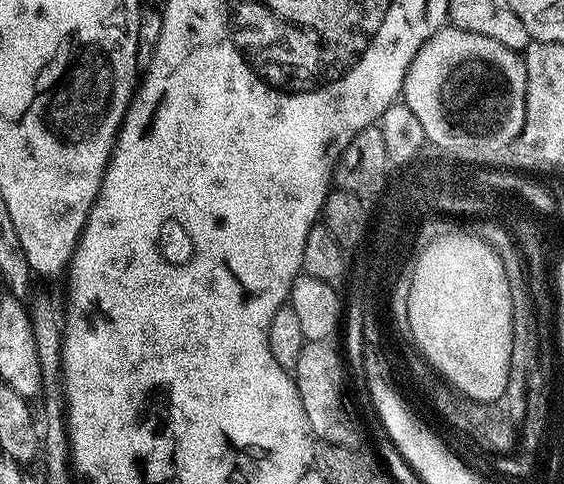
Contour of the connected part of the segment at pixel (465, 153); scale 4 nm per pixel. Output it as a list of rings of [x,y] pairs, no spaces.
[[[448,24],[426,42],[421,52],[417,52],[413,64],[409,66],[401,98],[413,116],[421,120],[426,141],[439,142],[439,146],[446,146],[452,153],[483,168],[486,162],[503,158],[515,142],[515,137],[522,132],[526,83],[525,64],[516,51],[505,48],[505,44],[497,44],[497,40],[489,40],[489,36]]]

